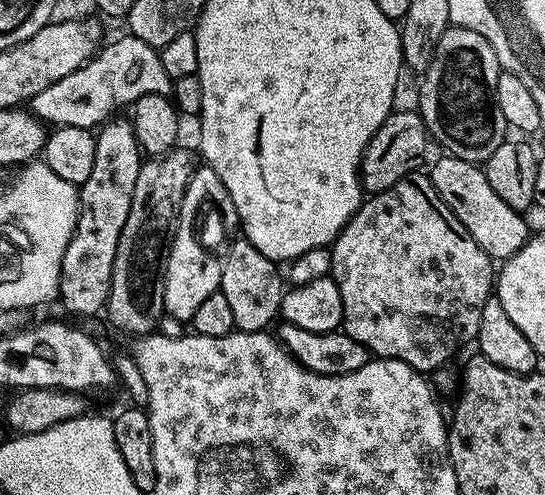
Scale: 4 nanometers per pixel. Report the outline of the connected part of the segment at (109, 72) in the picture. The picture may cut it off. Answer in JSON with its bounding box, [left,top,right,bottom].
[29,33,174,129]

